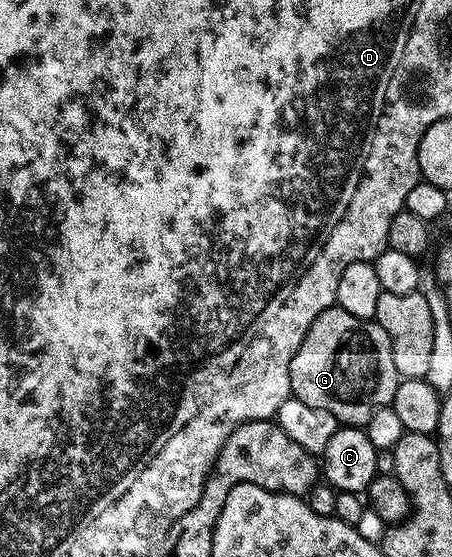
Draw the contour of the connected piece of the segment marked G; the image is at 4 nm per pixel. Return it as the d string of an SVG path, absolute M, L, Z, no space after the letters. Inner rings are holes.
M339 307L322 311L322 315L314 319L310 331L306 331L306 339L302 339L302 347L298 347L294 359L290 359L292 396L302 399L302 403L310 407L322 407L322 411L330 411L330 415L334 415L344 427L367 426L376 409L391 406L401 380L394 363L394 351L390 347L390 335L382 331L375 319L358 319L350 315L350 311Z

